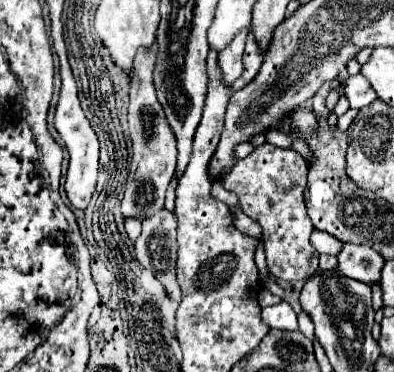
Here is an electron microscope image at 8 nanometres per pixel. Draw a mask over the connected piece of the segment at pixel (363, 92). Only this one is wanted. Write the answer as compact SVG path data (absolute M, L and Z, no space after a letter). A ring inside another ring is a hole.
M359 73L359 75L347 79L345 97L349 99L353 109L361 109L361 107L367 107L369 103L373 103L377 99L377 93L369 85L369 81Z

